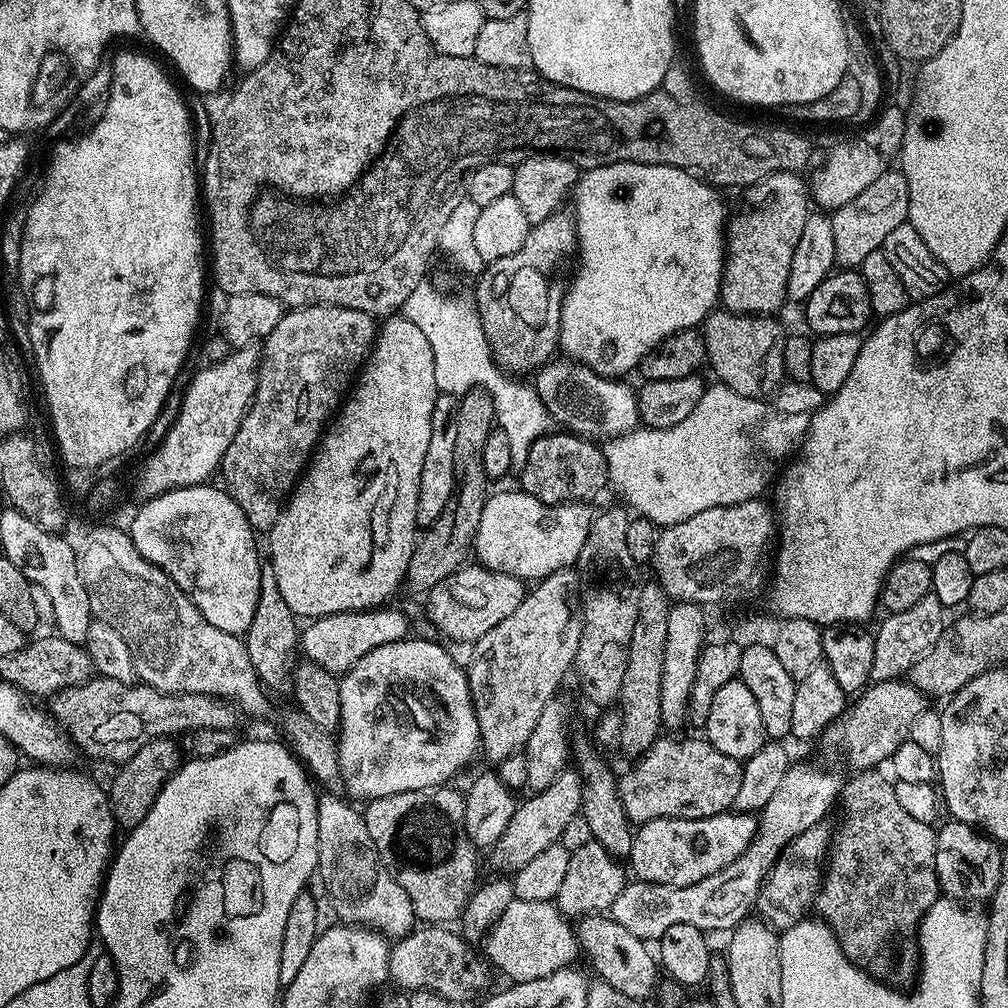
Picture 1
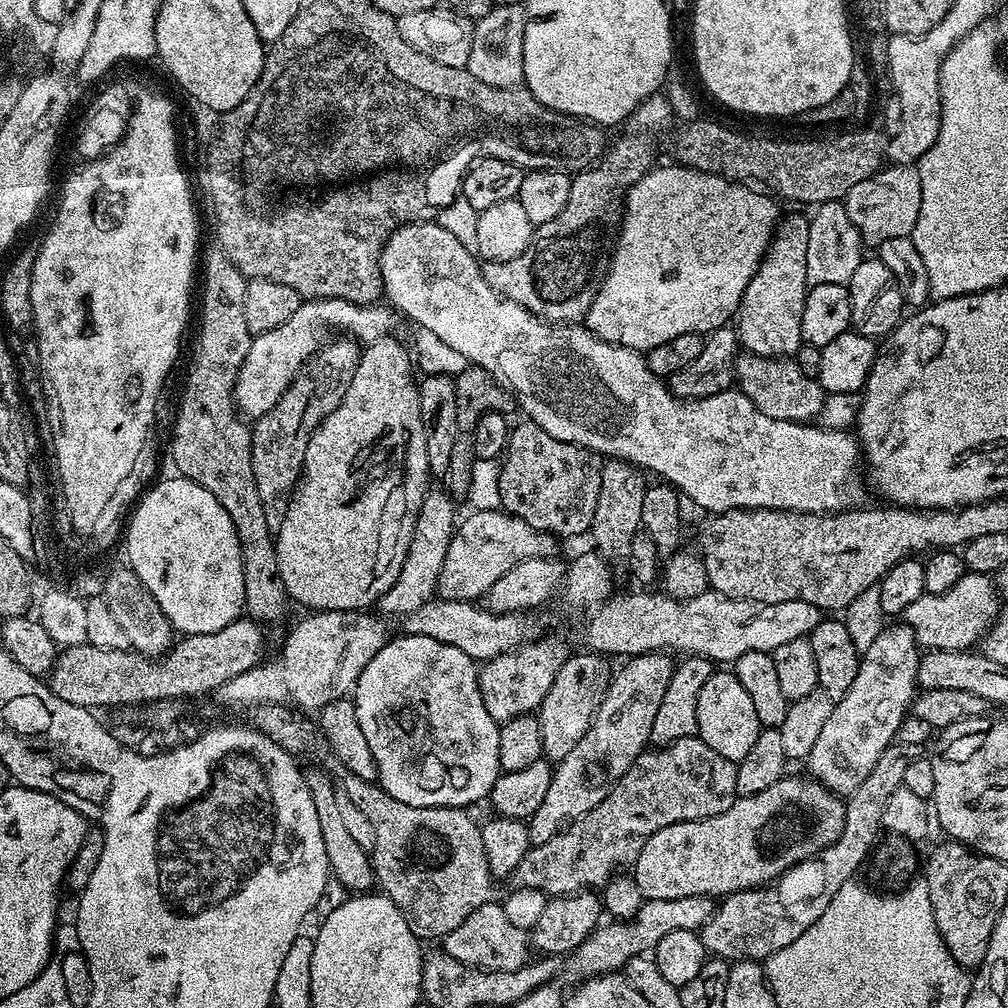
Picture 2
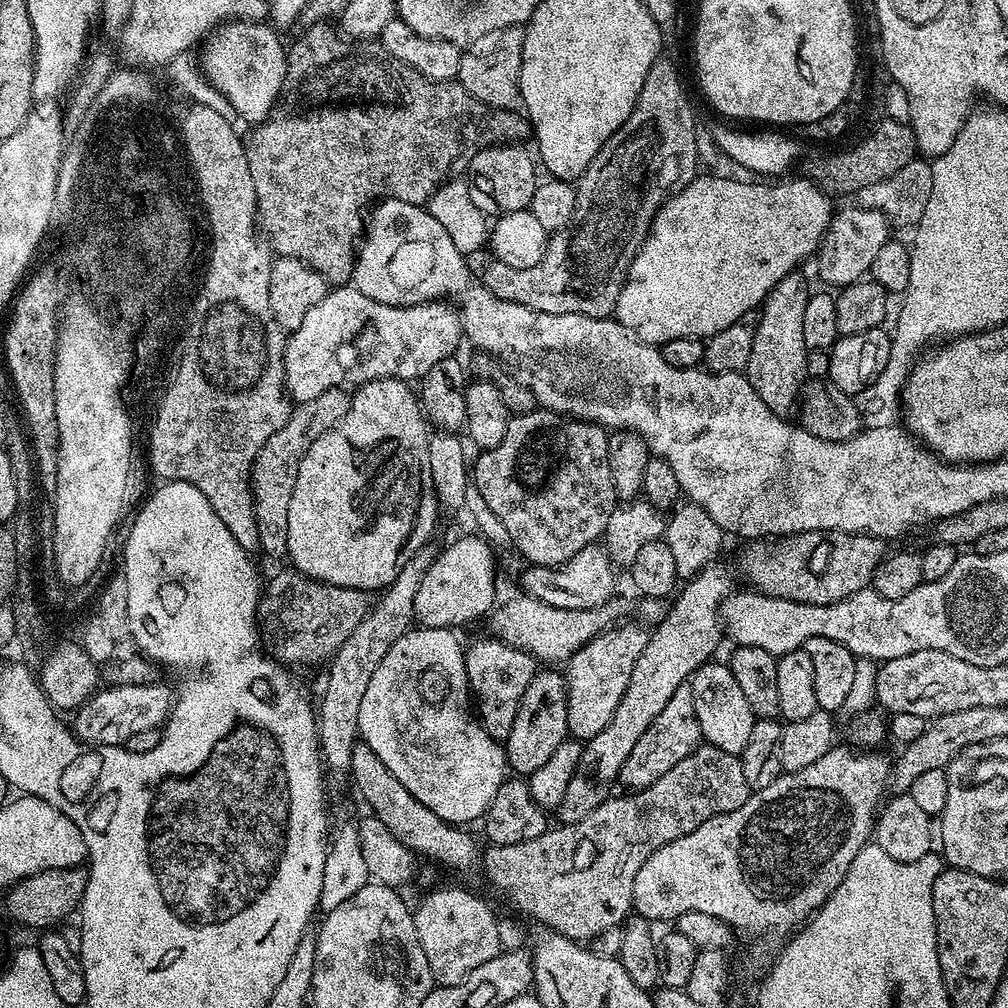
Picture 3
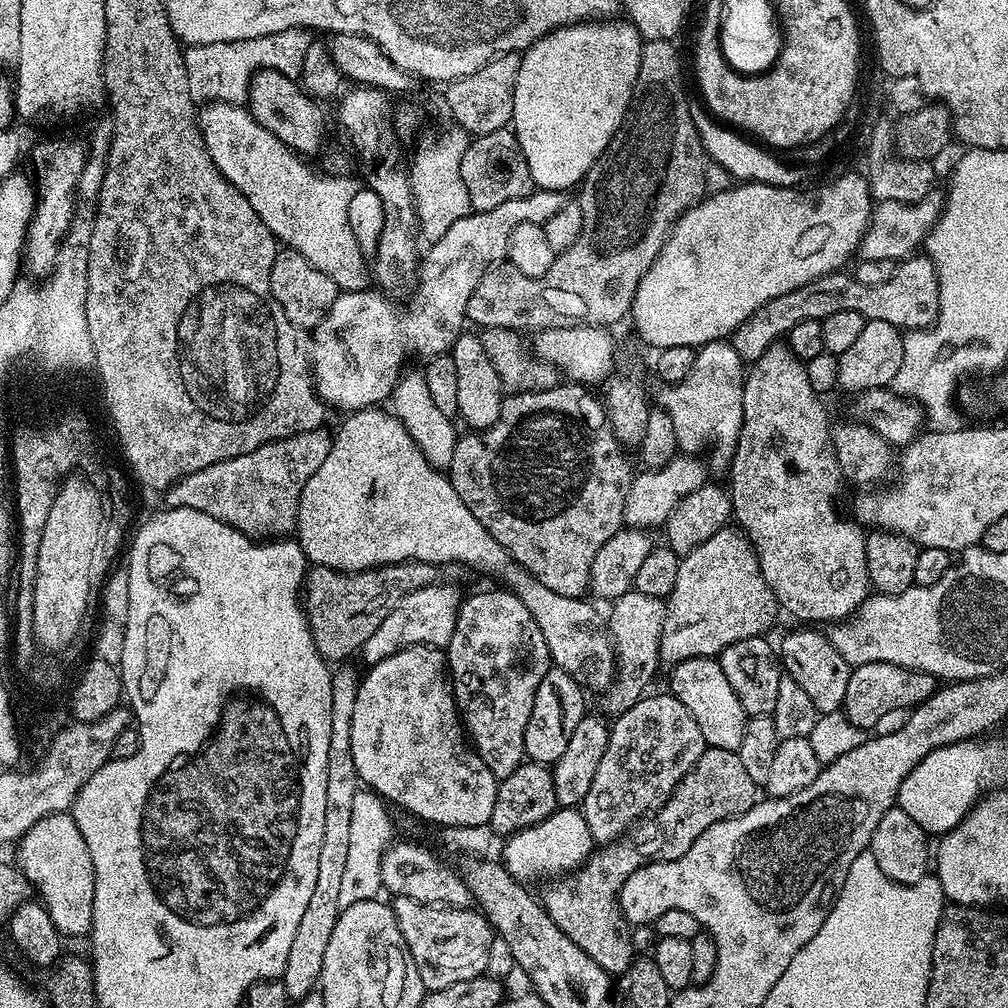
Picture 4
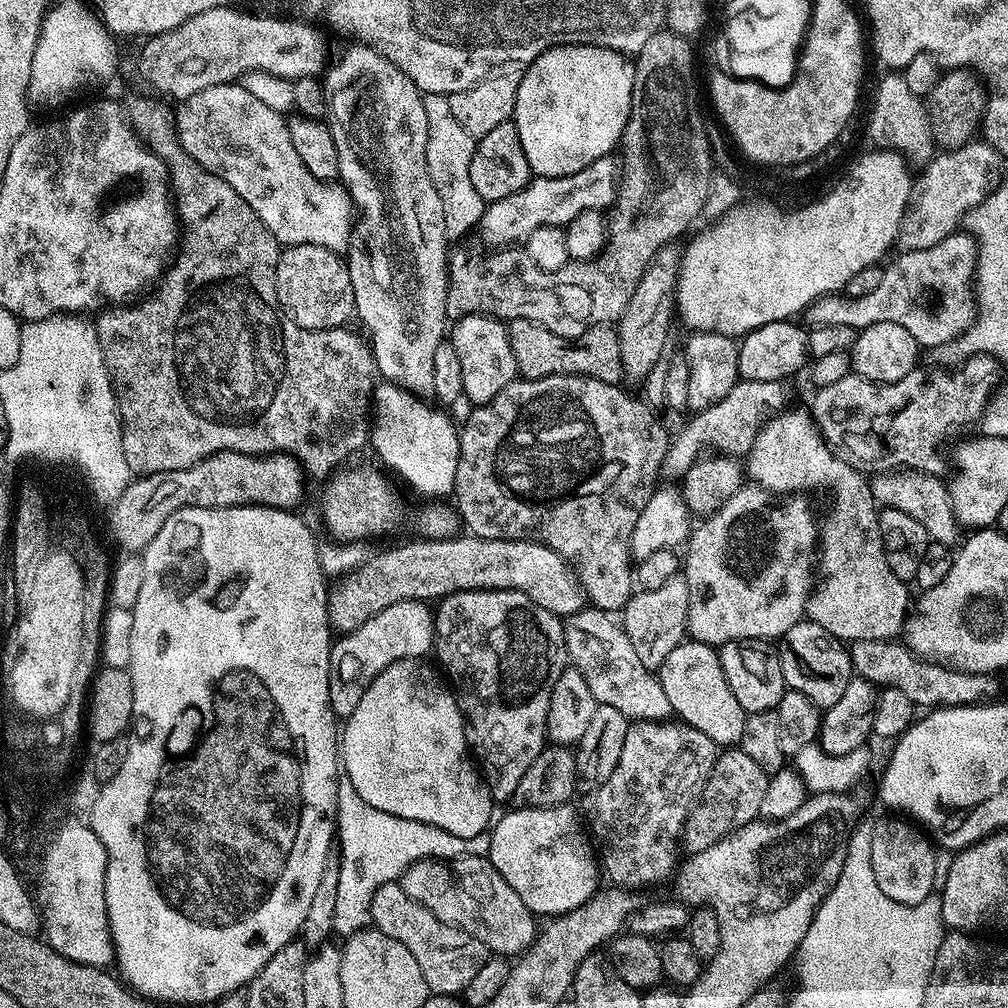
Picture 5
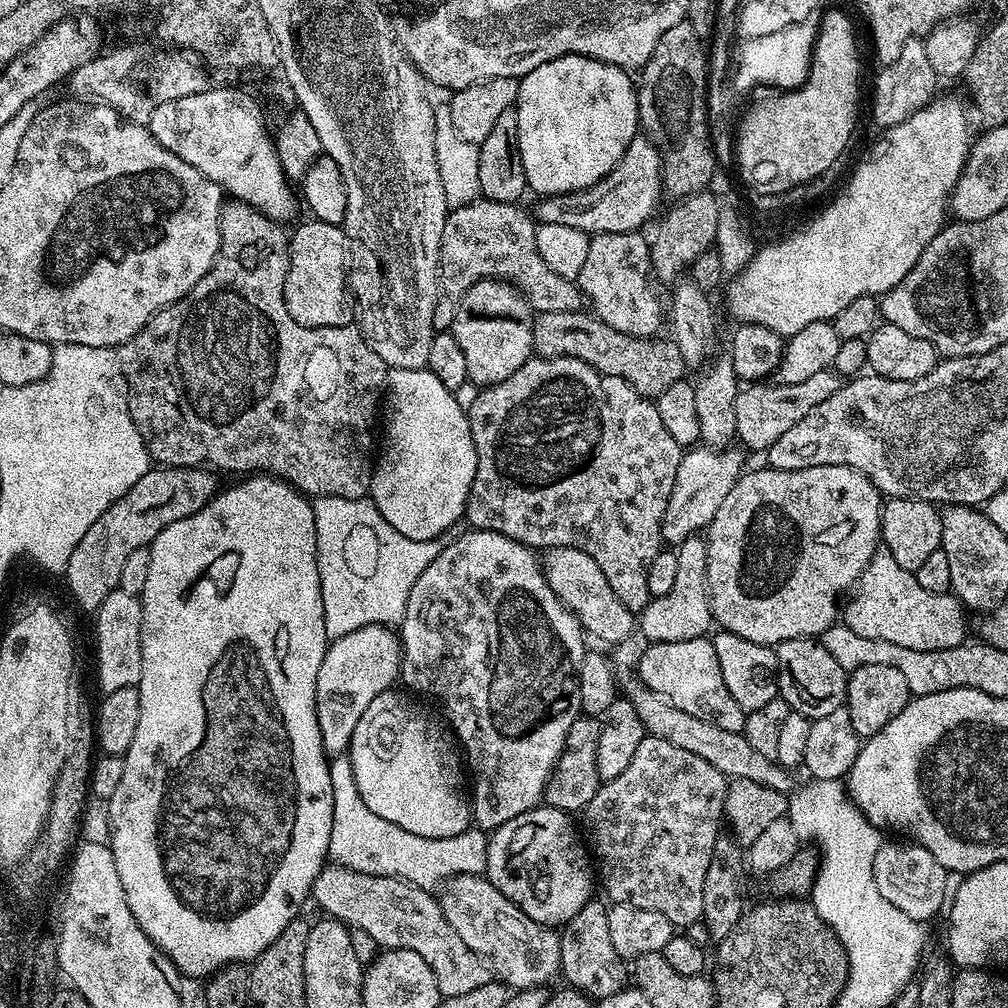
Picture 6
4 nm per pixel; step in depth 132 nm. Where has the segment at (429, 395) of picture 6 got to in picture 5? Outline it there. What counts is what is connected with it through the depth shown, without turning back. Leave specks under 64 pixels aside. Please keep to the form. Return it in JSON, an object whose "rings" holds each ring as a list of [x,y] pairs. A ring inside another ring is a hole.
{"rings":[[[377,383],[373,387],[370,404],[370,448],[376,451],[377,458],[381,460],[379,463],[397,481],[400,479],[420,496],[444,498],[452,492],[454,484],[460,433],[443,407],[428,403],[432,402],[397,384]]]}

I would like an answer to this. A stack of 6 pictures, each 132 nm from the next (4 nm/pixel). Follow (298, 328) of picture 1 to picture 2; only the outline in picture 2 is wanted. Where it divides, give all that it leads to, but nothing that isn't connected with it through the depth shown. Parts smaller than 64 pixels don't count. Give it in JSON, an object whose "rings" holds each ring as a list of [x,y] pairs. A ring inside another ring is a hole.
{"rings":[[[355,339],[332,340],[328,345],[326,344],[297,372],[296,377],[292,379],[290,386],[282,394],[282,398],[278,398],[274,407],[251,425],[254,482],[258,486],[258,498],[262,498],[262,510],[266,513],[266,526],[270,526],[273,534],[282,530],[282,521],[286,518],[286,510],[292,501],[292,494],[296,491],[296,484],[300,481],[300,472],[304,469],[306,458],[306,446],[314,430],[318,430],[320,423],[335,410],[342,402],[342,398],[346,398],[346,390],[350,390],[350,378],[354,378],[354,370],[358,370],[362,348]]]}

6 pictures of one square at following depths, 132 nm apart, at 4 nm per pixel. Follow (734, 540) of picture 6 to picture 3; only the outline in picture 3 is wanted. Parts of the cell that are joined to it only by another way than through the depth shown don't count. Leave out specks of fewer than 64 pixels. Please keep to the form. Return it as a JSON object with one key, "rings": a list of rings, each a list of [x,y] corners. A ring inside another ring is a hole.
{"rings":[[[713,562],[675,593],[664,619],[653,627],[656,629],[651,629],[646,650],[638,654],[634,674],[630,674],[630,686],[626,686],[626,694],[622,694],[622,702],[618,702],[618,710],[614,710],[606,730],[594,734],[594,738],[584,744],[582,758],[578,758],[578,770],[574,770],[558,809],[563,823],[582,822],[590,810],[598,810],[598,806],[613,795],[615,788],[612,787],[617,787],[622,766],[638,738],[646,734],[650,722],[658,718],[674,690],[689,683],[692,675],[715,657],[712,655],[720,644],[720,636],[722,640],[720,604],[733,592],[731,574],[720,562]]]}

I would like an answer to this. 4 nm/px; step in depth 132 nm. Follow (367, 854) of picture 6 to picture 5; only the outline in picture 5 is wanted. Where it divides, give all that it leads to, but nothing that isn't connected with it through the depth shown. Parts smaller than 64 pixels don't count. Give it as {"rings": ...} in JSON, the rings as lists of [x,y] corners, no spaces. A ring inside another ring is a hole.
{"rings":[[[347,778],[336,785],[336,823],[335,835],[338,837],[338,855],[340,858],[337,897],[334,904],[340,904],[340,920],[334,920],[333,929],[344,928],[344,912],[356,912],[352,920],[360,927],[364,925],[364,904],[372,904],[373,896],[383,884],[399,877],[404,869],[409,868],[413,860],[427,857],[428,852],[436,852],[434,860],[454,860],[457,857],[485,856],[490,850],[488,832],[474,834],[474,838],[458,838],[438,826],[416,824],[413,820],[403,820],[394,814],[375,809],[364,802],[354,790]],[[424,832],[428,842],[424,844]],[[340,846],[340,849],[339,849]]]}

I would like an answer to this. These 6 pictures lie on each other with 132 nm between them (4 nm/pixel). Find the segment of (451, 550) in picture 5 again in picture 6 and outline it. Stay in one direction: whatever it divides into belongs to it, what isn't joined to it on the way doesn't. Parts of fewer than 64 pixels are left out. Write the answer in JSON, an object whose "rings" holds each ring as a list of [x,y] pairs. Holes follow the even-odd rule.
{"rings":[[[550,548],[543,553],[542,571],[550,590],[571,610],[589,637],[605,640],[608,644],[620,644],[628,640],[638,628],[637,617],[622,602],[618,602],[618,594],[606,582],[606,574],[598,567],[598,562],[590,558],[590,554],[582,554],[582,550],[573,548]]]}

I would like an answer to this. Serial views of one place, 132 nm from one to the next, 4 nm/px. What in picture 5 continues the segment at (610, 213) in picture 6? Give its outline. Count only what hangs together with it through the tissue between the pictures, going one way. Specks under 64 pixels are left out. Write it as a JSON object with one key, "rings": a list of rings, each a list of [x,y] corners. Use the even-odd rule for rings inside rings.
{"rings":[[[612,154],[590,162],[590,166],[569,176],[536,176],[522,190],[491,201],[480,218],[478,233],[489,249],[516,246],[528,240],[534,230],[542,230],[542,226],[564,228],[578,214],[611,209],[616,203],[617,187],[618,160]]]}

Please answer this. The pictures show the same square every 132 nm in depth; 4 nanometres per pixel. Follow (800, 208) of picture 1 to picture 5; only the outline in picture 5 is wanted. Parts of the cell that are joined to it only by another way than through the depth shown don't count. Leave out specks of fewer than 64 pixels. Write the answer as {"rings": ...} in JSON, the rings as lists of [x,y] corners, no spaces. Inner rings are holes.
{"rings":[[[793,406],[785,407],[783,410],[775,413],[771,418],[764,421],[760,431],[756,433],[754,442],[748,447],[746,453],[746,476],[753,484],[760,485],[761,488],[768,492],[777,494],[813,494],[819,488],[829,488],[832,491],[832,496],[836,499],[836,505],[828,512],[828,517],[822,520],[818,528],[818,572],[820,568],[820,577],[815,577],[814,583],[811,585],[808,601],[804,607],[807,619],[814,621],[818,626],[822,626],[822,630],[826,630],[833,636],[835,640],[841,642],[851,642],[853,640],[896,640],[903,633],[906,621],[909,619],[910,600],[908,604],[908,588],[909,585],[898,578],[898,574],[894,574],[890,570],[890,564],[886,562],[885,551],[882,550],[882,536],[878,530],[878,518],[880,517],[878,505],[872,496],[872,487],[865,473],[859,472],[857,468],[851,468],[845,460],[838,458],[821,438],[820,432],[816,429],[816,422],[812,419],[811,411],[807,407],[792,408]]]}

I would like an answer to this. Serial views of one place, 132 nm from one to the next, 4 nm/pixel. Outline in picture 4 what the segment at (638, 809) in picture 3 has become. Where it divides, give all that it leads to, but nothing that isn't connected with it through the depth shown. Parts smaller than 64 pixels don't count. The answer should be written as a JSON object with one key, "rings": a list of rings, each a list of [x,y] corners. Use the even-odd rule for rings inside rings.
{"rings":[[[705,747],[702,758],[698,758],[696,765],[682,777],[661,808],[657,808],[654,814],[641,819],[639,823],[629,828],[620,839],[597,847],[576,871],[553,879],[547,885],[549,888],[545,890],[544,896],[542,895],[542,903],[544,909],[548,911],[548,916],[562,929],[566,938],[570,938],[570,942],[577,944],[587,956],[594,962],[598,962],[598,966],[602,966],[602,970],[606,970],[609,977],[623,977],[634,959],[632,936],[628,933],[630,925],[620,912],[620,891],[626,878],[630,878],[634,870],[638,870],[646,863],[673,860],[686,854],[686,850],[694,846],[694,842],[707,828],[750,810],[758,799],[756,792],[758,792],[758,786],[752,781],[750,774],[746,774],[739,751],[731,752],[721,748]]]}

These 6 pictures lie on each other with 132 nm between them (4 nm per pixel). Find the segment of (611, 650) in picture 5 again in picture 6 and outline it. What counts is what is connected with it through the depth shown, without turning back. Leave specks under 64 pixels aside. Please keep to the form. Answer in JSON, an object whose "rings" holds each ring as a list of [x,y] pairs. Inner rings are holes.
{"rings":[[[632,678],[629,682],[626,699],[634,706],[638,718],[642,718],[647,735],[662,738],[690,754],[698,754],[698,758],[710,762],[710,766],[714,766],[714,770],[718,770],[725,778],[758,782],[762,786],[770,786],[770,790],[785,794],[793,791],[794,783],[788,777],[791,776],[789,769],[781,768],[771,756],[758,754],[758,750],[746,742],[743,732],[722,730],[714,726],[714,722],[702,722],[702,718],[694,718],[694,714],[685,714],[678,710],[678,706],[666,702],[662,694],[654,694],[654,690],[650,690],[639,678]]]}

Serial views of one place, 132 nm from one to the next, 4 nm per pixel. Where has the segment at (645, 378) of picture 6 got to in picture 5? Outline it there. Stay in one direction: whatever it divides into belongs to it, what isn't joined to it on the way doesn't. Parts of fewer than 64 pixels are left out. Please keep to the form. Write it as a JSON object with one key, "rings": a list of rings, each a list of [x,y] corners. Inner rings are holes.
{"rings":[[[526,318],[507,321],[508,341],[514,354],[517,373],[525,380],[550,378],[551,376],[589,376],[607,384],[620,384],[624,376],[624,364],[620,361],[620,343],[615,327],[591,328],[577,336],[559,336],[546,326],[530,322]]]}

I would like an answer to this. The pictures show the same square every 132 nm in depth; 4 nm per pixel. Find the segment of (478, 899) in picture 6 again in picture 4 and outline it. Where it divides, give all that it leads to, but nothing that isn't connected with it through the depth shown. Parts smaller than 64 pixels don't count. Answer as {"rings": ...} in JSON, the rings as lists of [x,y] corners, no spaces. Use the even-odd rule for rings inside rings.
{"rings":[[[389,844],[381,862],[381,882],[385,893],[392,892],[393,897],[410,898],[419,904],[465,908],[473,901],[472,894],[459,871],[454,866],[452,868],[442,862],[420,844]]]}

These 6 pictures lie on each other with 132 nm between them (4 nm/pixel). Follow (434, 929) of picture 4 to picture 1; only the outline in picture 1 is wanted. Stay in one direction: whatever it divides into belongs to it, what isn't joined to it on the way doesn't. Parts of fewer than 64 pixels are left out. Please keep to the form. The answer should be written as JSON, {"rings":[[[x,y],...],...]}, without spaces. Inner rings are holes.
{"rings":[[[515,898],[506,910],[502,910],[498,922],[484,937],[482,947],[487,963],[497,964],[512,982],[546,978],[546,974],[554,974],[554,970],[569,967],[575,961],[572,959],[582,952],[573,925],[561,915],[555,903],[526,902]]]}

